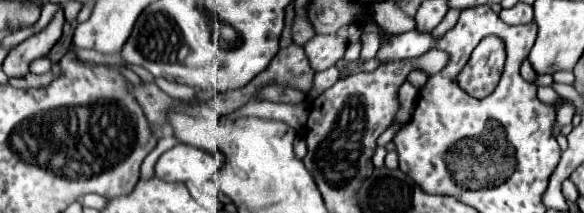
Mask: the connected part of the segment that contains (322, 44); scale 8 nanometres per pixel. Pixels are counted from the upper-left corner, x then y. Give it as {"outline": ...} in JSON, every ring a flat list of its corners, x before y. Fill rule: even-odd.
{"outline":[[338,34,328,36,314,36,304,44,304,52,310,60,310,66,320,72,334,66,338,60,342,60,344,52,348,48,348,42,340,38]]}

